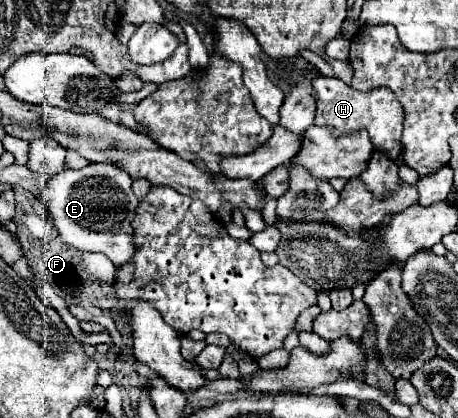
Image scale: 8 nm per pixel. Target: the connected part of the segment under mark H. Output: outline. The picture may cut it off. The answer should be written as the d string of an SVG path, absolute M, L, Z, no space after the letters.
M319 77L313 81L313 95L315 95L315 125L331 127L339 135L347 135L353 131L367 129L373 149L385 151L389 159L397 161L401 155L401 131L403 131L403 107L395 99L391 91L375 89L375 91L355 91L353 87L347 87L343 81L333 77Z

